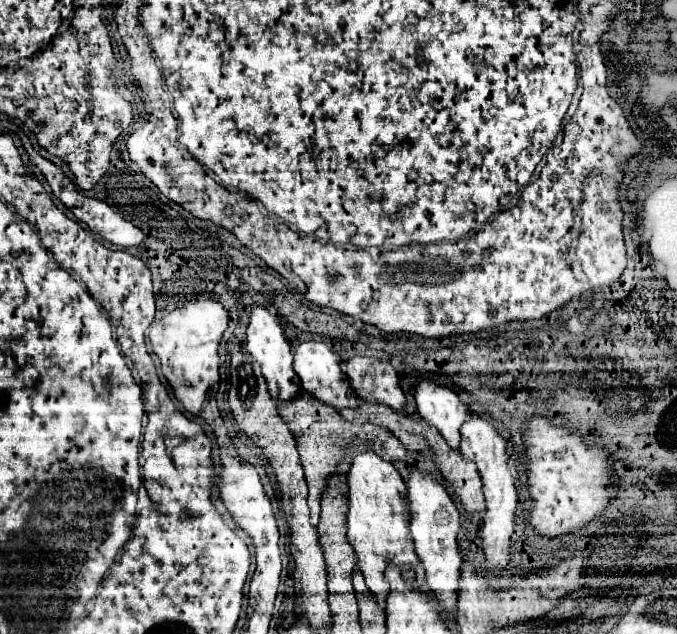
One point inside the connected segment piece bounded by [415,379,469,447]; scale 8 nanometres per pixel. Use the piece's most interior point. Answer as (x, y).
(440, 406)

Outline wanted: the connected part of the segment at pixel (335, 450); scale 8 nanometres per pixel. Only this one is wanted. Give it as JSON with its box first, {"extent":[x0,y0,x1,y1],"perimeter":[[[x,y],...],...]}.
{"extent":[277,393,407,525],"perimeter":[[[299,393],[291,401],[277,401],[277,409],[279,409],[281,417],[285,419],[285,423],[289,423],[289,429],[297,441],[301,465],[305,469],[305,481],[309,485],[307,503],[311,509],[313,525],[317,525],[317,521],[319,521],[319,513],[321,513],[319,501],[321,501],[321,493],[327,485],[327,477],[333,473],[347,473],[349,465],[351,465],[351,457],[355,453],[373,449],[385,461],[399,461],[399,459],[403,461],[407,457],[407,449],[399,443],[399,439],[391,437],[391,433],[387,433],[387,429],[383,429],[381,425],[371,425],[371,423],[355,425],[351,421],[345,421],[337,409],[333,409],[309,395],[305,397],[305,393]]]}

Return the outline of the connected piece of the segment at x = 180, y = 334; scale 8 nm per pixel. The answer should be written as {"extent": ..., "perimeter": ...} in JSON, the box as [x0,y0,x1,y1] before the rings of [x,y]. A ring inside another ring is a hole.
{"extent":[149,299,233,447],"perimeter":[[[197,299],[185,303],[179,309],[173,309],[171,313],[155,321],[149,333],[153,353],[161,361],[161,371],[169,381],[173,395],[183,403],[189,413],[205,419],[213,427],[221,447],[229,447],[229,443],[233,443],[231,437],[225,435],[225,423],[215,401],[215,393],[219,387],[217,347],[223,331],[227,329],[227,323],[229,313],[223,309],[221,303],[213,299]]]}

